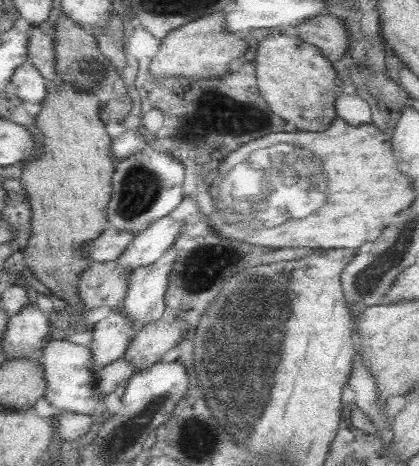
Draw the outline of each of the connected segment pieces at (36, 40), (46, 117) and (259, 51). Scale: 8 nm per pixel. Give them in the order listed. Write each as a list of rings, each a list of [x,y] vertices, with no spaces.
[[[30,26],[26,33],[26,60],[29,61],[46,82],[56,77],[52,37],[45,35],[36,26]]]
[[[47,83],[46,95],[40,102],[41,110],[33,119],[38,150],[31,160],[21,163],[21,188],[25,191],[30,206],[30,233],[22,255],[25,266],[33,276],[50,290],[50,294],[66,303],[66,311],[72,318],[71,321],[74,321],[75,316],[85,315],[76,295],[76,280],[89,263],[82,256],[82,244],[99,236],[107,224],[106,204],[111,194],[110,176],[114,163],[110,153],[110,138],[98,117],[97,97],[65,83],[48,86]]]
[[[281,33],[267,35],[257,43],[252,63],[254,64],[256,87],[259,96],[267,104],[267,108],[275,116],[283,118],[285,122],[291,122],[297,130],[305,130],[305,132],[324,131],[330,125],[330,122],[341,114],[340,87],[335,80],[332,63],[312,44],[307,44],[298,37],[291,35],[282,35]]]

